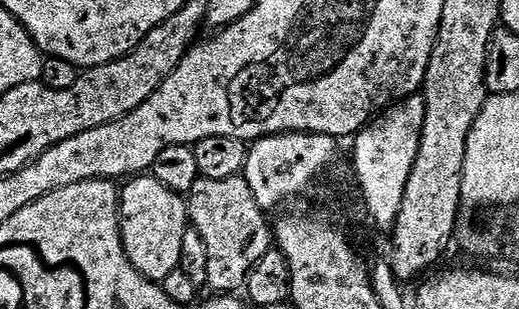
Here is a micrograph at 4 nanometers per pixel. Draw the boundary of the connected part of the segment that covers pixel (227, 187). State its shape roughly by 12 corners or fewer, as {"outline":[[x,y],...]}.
{"outline":[[244,174],[187,192],[207,284],[242,290],[275,235]]}

